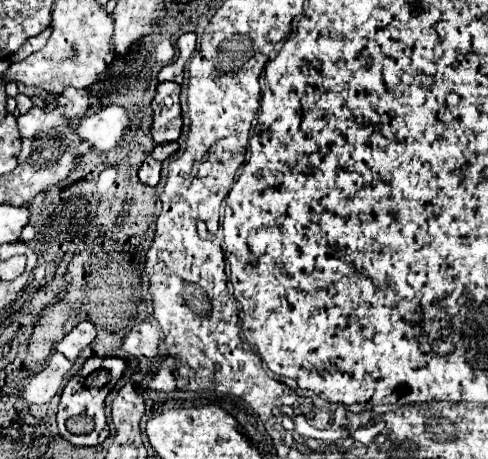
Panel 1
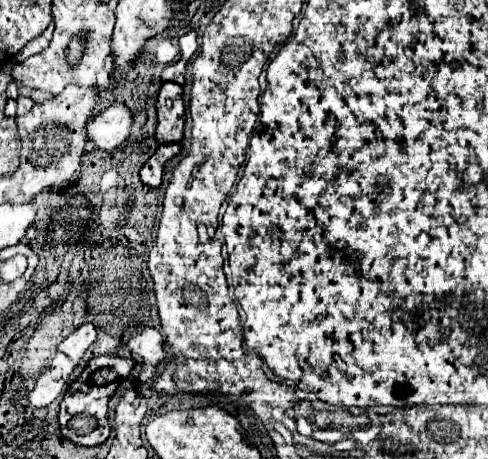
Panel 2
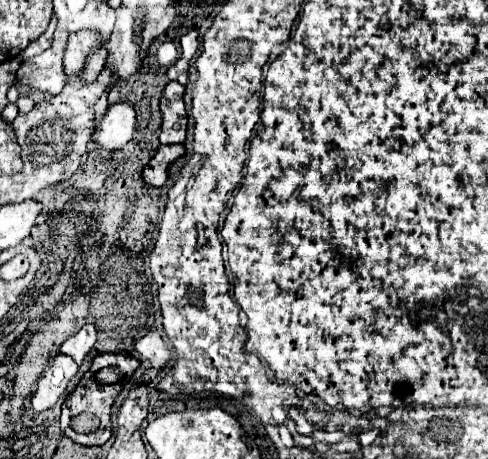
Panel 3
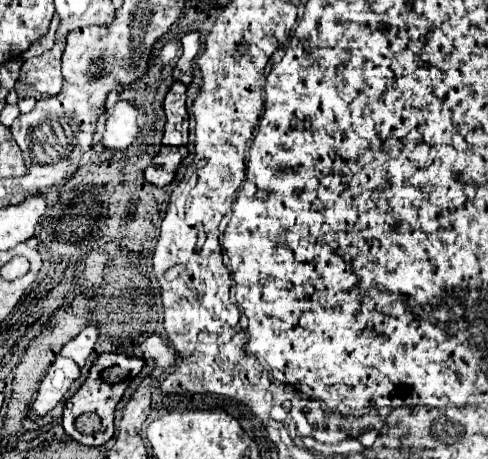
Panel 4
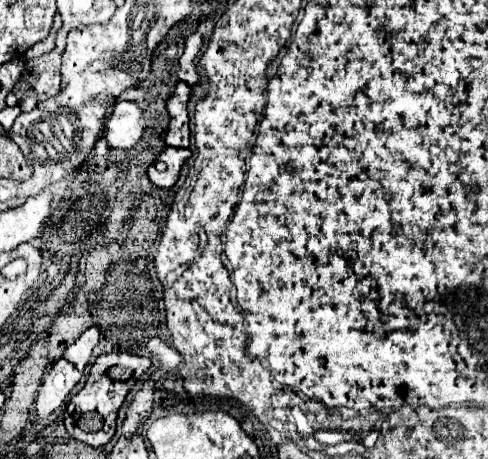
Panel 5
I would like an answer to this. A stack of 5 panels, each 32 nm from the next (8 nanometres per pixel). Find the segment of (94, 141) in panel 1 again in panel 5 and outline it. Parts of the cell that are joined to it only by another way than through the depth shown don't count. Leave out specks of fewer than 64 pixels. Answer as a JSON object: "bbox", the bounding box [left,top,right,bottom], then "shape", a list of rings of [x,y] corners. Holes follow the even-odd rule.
{"bbox":[106,102,142,148],"shape":[[[118,102],[106,122],[106,142],[110,148],[132,148],[142,132],[142,110],[134,102]]]}

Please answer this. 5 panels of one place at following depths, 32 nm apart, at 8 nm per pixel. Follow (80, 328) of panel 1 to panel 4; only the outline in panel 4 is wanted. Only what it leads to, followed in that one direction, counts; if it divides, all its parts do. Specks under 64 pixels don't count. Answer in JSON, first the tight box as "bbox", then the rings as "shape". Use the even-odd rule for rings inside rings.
{"bbox":[62,326,98,366],"shape":[[[86,326],[76,338],[72,338],[68,344],[64,344],[62,356],[68,356],[78,366],[84,366],[84,362],[90,356],[96,340],[98,340],[98,328],[96,326]]]}

